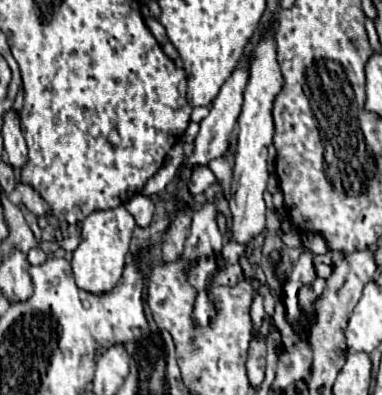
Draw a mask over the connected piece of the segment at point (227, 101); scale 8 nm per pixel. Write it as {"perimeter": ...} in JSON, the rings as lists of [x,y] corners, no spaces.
{"perimeter":[[[246,56],[244,62],[240,62],[236,66],[232,76],[224,82],[222,90],[218,92],[218,96],[216,96],[216,100],[212,104],[214,110],[210,108],[210,114],[200,122],[200,132],[198,132],[196,140],[194,140],[194,154],[190,158],[190,164],[208,164],[210,160],[222,158],[228,152],[230,136],[232,136],[232,132],[236,128],[240,110],[242,110],[242,94],[244,94],[244,88],[248,84],[248,64],[250,64],[250,56]]]}

